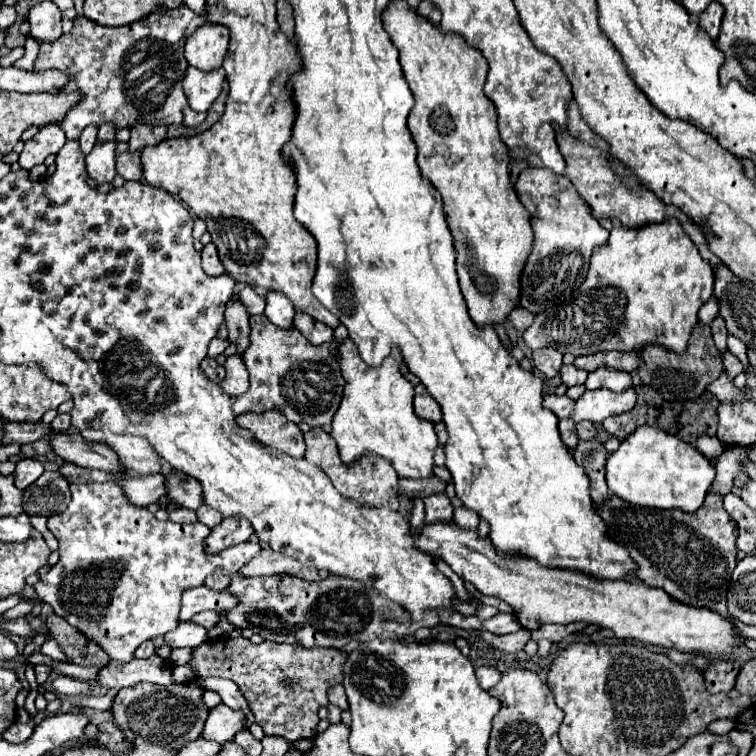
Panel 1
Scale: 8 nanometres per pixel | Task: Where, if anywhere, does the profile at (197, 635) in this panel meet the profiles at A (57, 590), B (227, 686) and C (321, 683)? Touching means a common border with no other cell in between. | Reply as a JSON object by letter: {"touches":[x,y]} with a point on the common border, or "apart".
{"A":{"touches":[172,629]},"B":"apart","C":{"touches":[201,644]}}

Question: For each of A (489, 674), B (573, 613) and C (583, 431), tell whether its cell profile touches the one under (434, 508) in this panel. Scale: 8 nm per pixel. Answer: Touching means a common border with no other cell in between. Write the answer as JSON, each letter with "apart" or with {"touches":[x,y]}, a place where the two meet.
{"A":"apart","B":{"touches":[438,521]},"C":"apart"}

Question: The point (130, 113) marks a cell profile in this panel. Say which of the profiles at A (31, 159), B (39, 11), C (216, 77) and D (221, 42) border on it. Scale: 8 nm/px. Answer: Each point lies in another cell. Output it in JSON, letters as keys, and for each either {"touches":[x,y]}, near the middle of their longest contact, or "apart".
{"A":{"touches":[63,131]},"B":{"touches":[52,41]},"C":{"touches":[183,88]},"D":{"touches":[185,42]}}

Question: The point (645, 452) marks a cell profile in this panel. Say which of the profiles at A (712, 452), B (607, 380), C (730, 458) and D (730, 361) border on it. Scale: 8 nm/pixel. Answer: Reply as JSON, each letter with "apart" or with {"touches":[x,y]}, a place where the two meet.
{"A":{"touches":[703,453]},"B":"apart","C":{"touches":[714,475]},"D":"apart"}

